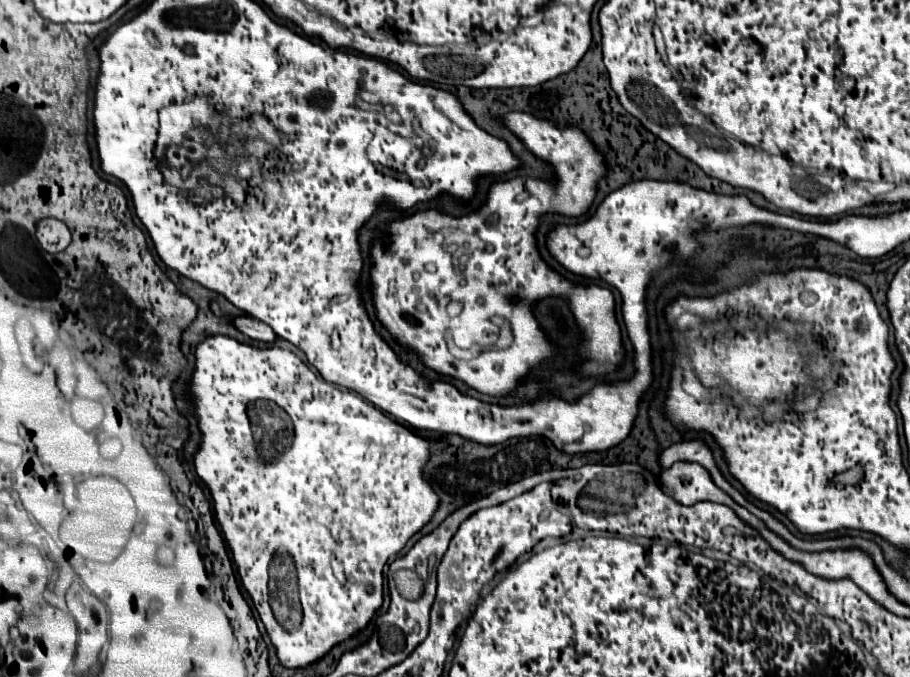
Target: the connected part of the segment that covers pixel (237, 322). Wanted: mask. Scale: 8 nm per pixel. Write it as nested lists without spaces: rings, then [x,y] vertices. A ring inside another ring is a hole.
[[[236,316],[232,318],[232,324],[236,330],[240,330],[242,334],[250,336],[252,340],[262,340],[262,342],[272,342],[276,336],[272,332],[272,328],[268,328],[266,324],[250,318],[250,316]]]

